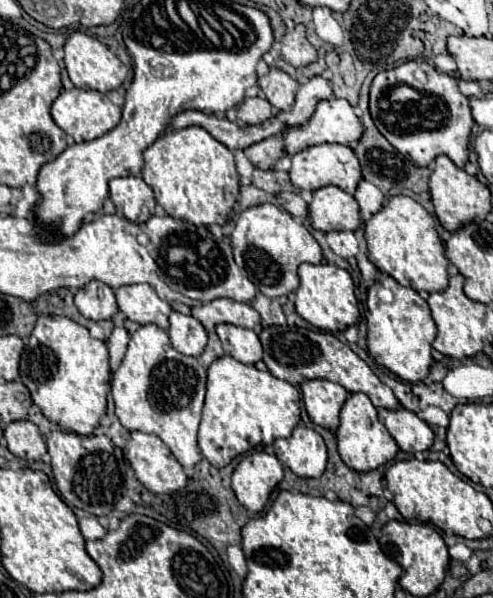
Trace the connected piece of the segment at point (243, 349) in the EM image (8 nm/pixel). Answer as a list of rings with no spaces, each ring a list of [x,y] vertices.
[[[218,325],[216,333],[222,341],[224,353],[232,355],[240,363],[254,365],[262,359],[262,343],[252,329],[234,327],[234,325]]]

